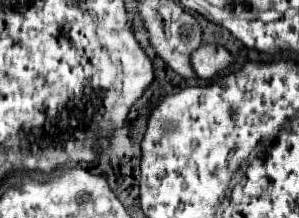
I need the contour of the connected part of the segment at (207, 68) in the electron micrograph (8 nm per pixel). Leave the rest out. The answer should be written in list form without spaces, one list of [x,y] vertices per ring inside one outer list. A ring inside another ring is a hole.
[[[203,44],[199,50],[193,52],[191,64],[201,80],[211,80],[233,64],[233,56],[223,46]]]

